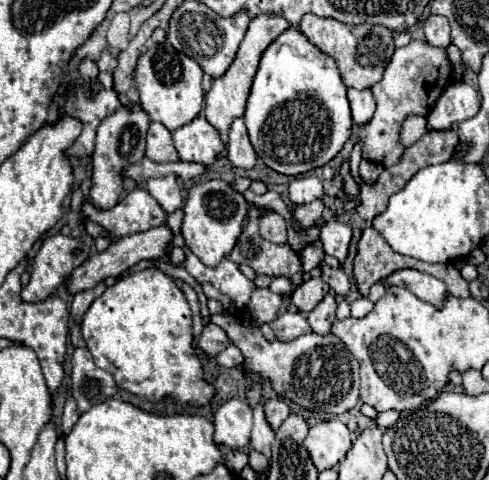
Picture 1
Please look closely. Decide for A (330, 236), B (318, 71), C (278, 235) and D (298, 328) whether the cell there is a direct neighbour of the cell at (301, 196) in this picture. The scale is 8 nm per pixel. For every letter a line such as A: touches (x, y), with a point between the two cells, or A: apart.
A: apart
B: touches (302, 174)
C: apart
D: apart

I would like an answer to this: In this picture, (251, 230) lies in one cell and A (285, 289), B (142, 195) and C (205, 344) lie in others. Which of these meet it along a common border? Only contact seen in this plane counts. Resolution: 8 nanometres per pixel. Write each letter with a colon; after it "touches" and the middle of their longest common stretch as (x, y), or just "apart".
A: touches (287, 279)
B: apart
C: apart

